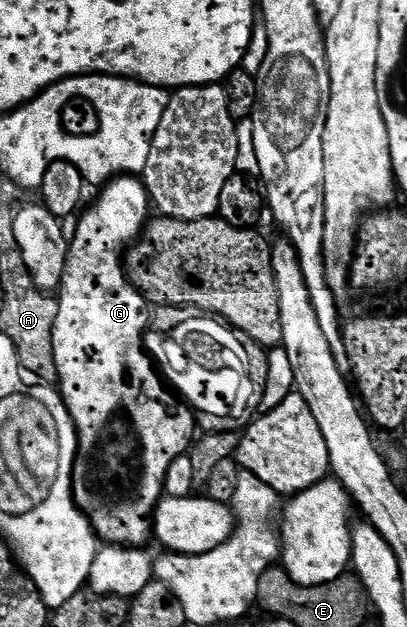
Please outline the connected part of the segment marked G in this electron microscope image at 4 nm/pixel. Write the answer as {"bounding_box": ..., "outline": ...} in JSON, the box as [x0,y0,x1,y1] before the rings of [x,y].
{"bounding_box":[53,177,198,548],"outline":[[[118,177],[104,184],[100,191],[101,200],[76,220],[77,232],[74,235],[72,232],[69,239],[69,256],[59,288],[53,330],[57,383],[77,430],[73,500],[93,526],[98,540],[118,547],[144,548],[145,542],[151,539],[153,512],[165,495],[167,469],[171,469],[175,457],[192,448],[198,434],[198,416],[184,398],[176,399],[161,384],[152,361],[141,348],[141,338],[149,323],[149,315],[145,312],[147,300],[126,275],[121,254],[141,238],[141,232],[150,222],[148,190],[140,178]]]}

